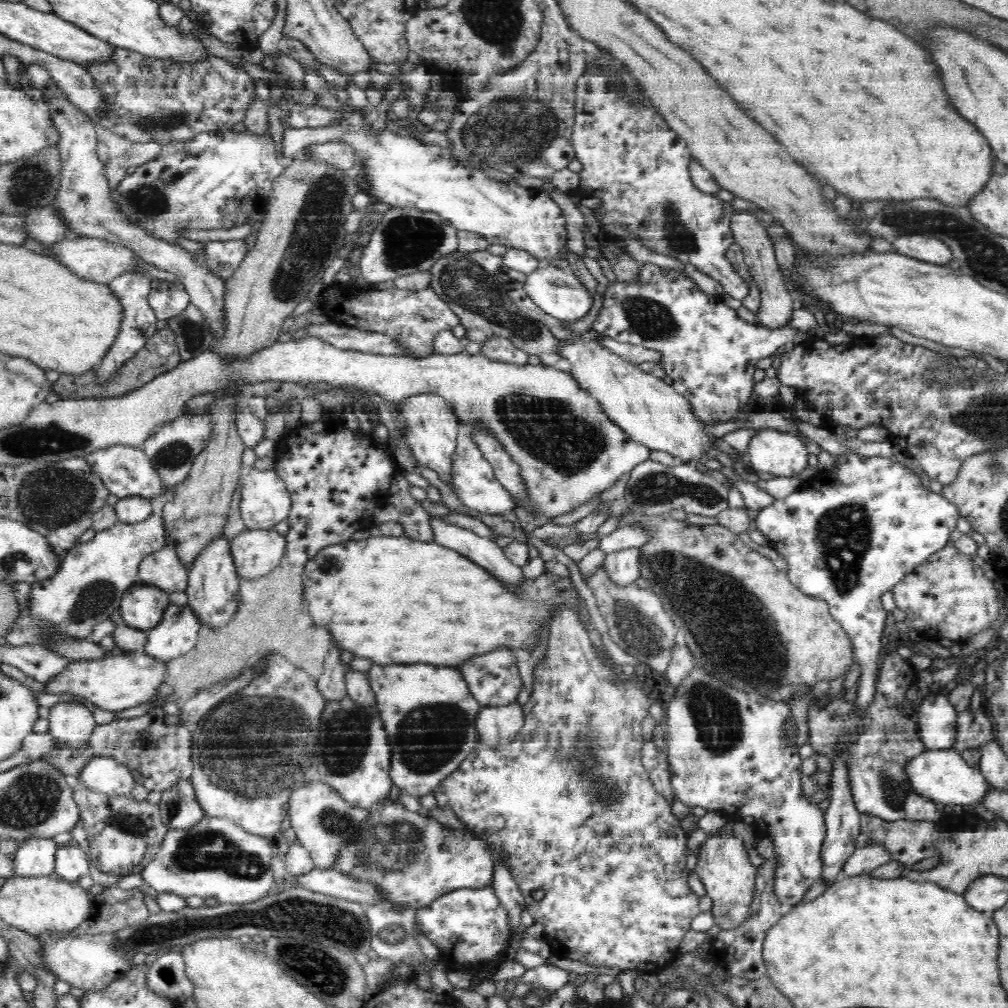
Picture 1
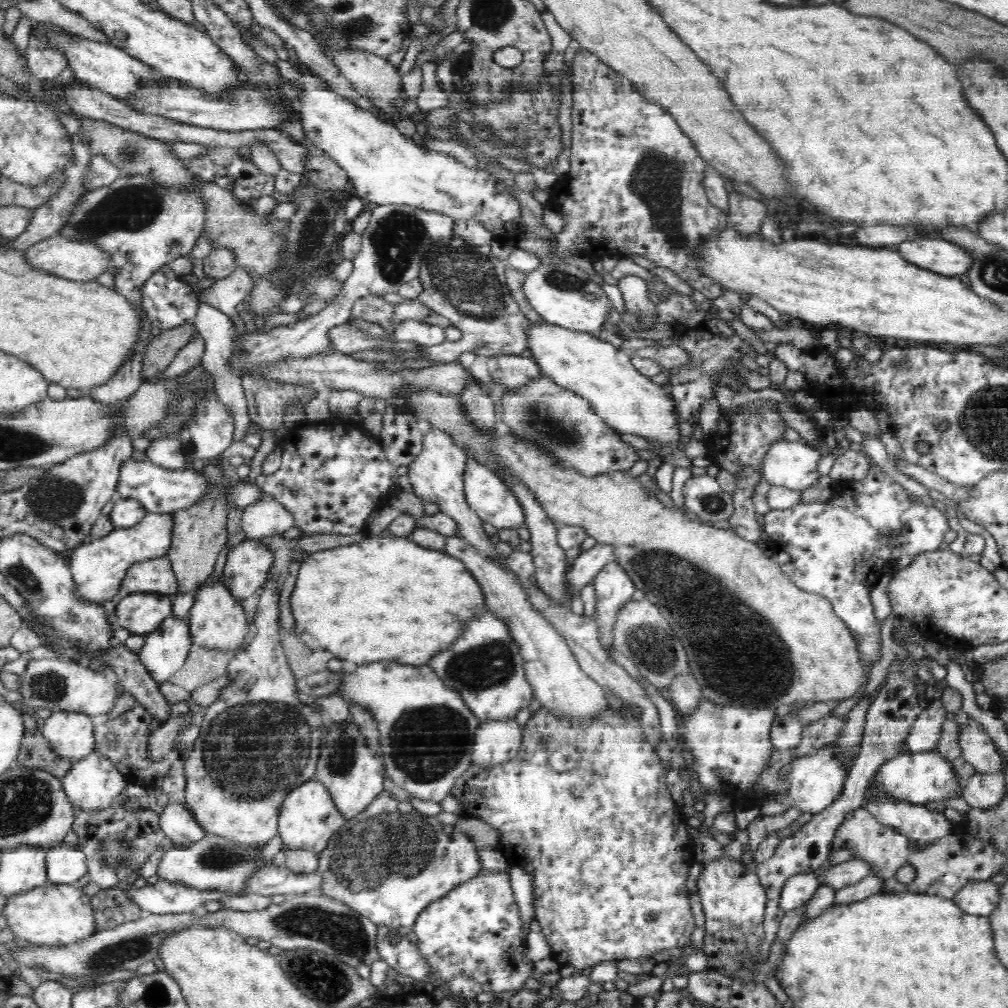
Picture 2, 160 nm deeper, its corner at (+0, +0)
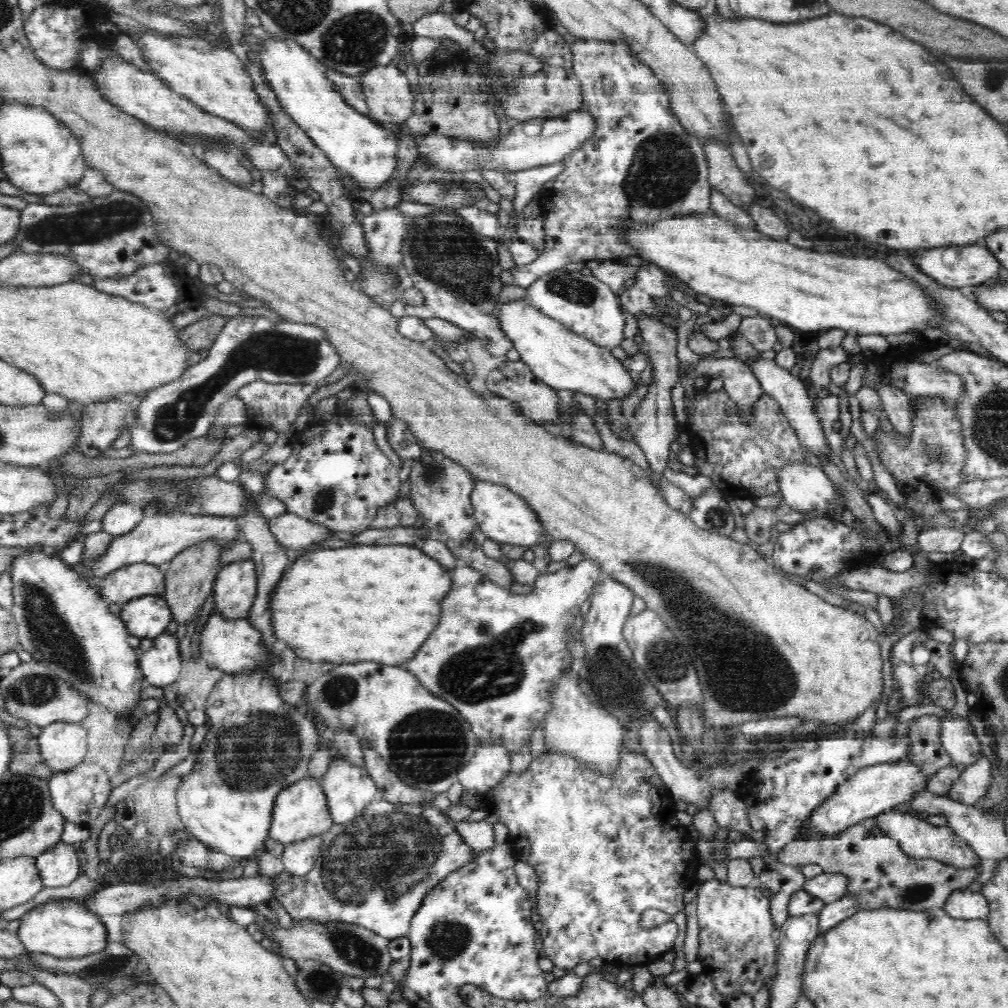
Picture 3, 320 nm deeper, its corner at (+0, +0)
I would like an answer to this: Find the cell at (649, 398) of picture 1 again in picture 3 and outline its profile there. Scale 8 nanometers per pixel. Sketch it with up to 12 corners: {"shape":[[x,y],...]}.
{"shape":[[505,302],[500,325],[553,389],[624,398],[634,379],[612,350]]}

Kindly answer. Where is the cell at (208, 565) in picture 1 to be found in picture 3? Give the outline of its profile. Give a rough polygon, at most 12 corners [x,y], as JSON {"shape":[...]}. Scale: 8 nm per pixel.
{"shape":[[212,614],[200,657],[227,674],[279,661],[247,619]]}

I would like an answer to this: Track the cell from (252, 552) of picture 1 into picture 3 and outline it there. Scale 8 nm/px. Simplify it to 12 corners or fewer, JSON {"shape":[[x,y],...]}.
{"shape":[[255,558],[224,565],[213,587],[224,618],[247,619],[258,593]]}

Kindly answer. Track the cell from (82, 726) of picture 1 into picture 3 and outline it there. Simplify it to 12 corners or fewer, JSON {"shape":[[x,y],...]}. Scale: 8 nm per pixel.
{"shape":[[52,722],[37,741],[43,763],[69,771],[87,755],[80,722]]}

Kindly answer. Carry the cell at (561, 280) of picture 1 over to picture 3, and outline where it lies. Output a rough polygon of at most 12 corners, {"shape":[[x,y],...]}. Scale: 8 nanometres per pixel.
{"shape":[[564,267],[538,277],[526,300],[606,349],[621,346],[618,294]]}

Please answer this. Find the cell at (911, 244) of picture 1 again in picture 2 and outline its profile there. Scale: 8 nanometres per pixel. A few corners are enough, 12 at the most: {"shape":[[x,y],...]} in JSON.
{"shape":[[941,238],[906,240],[908,262],[944,276],[962,276],[970,253]]}

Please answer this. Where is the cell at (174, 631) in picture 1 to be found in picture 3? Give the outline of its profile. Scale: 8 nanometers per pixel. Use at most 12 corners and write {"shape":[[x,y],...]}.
{"shape":[[165,629],[138,656],[145,683],[178,681],[178,639]]}

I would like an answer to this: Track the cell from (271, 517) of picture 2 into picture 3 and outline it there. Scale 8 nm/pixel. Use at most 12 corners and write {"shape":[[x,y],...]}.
{"shape":[[294,513],[266,518],[286,550],[332,539],[328,528]]}

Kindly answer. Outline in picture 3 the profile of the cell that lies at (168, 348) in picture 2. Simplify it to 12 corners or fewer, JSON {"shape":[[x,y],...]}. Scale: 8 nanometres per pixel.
{"shape":[[202,317],[178,330],[190,352],[209,350],[230,319]]}

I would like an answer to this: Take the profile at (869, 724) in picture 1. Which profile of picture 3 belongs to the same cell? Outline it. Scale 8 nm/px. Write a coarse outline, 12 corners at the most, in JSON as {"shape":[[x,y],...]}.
{"shape":[[888,810],[876,816],[913,859],[978,868],[979,856],[950,826]]}

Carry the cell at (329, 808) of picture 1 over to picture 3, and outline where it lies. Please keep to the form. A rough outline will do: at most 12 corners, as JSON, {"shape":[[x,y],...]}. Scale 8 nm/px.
{"shape":[[320,780],[279,792],[269,836],[284,845],[334,824]]}

